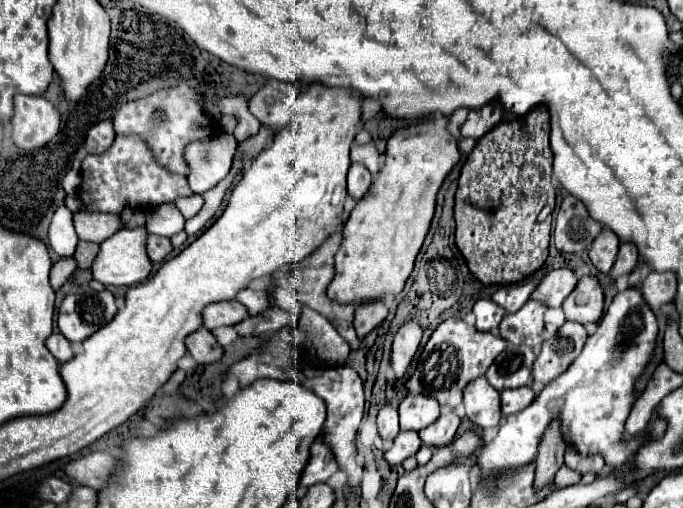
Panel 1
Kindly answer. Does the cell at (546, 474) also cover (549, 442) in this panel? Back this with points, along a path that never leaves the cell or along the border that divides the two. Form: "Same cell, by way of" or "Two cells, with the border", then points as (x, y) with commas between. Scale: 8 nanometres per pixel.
Same cell, by way of (550, 458)

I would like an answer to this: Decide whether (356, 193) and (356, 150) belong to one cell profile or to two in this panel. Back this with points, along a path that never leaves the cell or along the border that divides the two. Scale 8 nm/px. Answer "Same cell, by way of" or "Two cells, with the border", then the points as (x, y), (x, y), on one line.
Two cells, with the border (352, 162), (357, 162), (361, 165), (364, 165), (372, 173), (373, 176)

